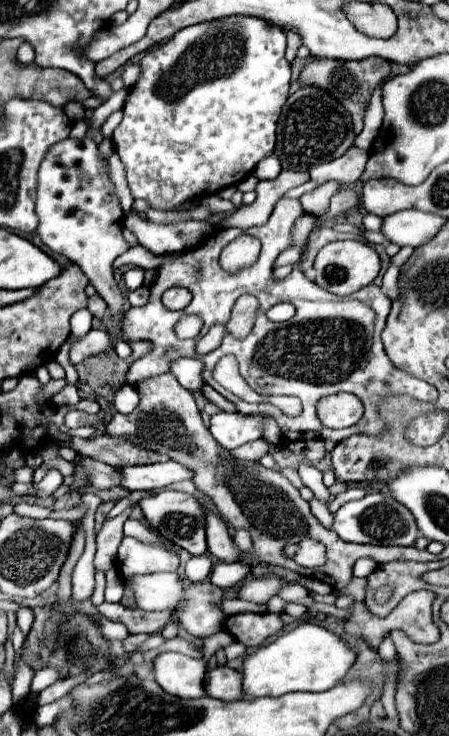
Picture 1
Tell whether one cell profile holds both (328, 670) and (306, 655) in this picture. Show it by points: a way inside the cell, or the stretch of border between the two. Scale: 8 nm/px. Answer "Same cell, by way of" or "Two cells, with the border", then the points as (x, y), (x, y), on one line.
Same cell, by way of (320, 658)

